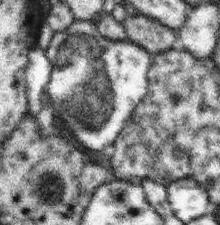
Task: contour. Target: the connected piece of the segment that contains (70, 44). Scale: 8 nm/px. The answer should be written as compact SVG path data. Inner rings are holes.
M75 20L69 29L62 33L55 32L45 55L53 64L48 84L43 90L47 103L51 100L54 109L53 118L56 130L67 139L71 139L84 151L102 151L106 145L114 143L121 136L126 121L134 108L148 93L149 70L152 66L151 55L141 45L131 40L110 39L102 36L95 23L90 20Z

